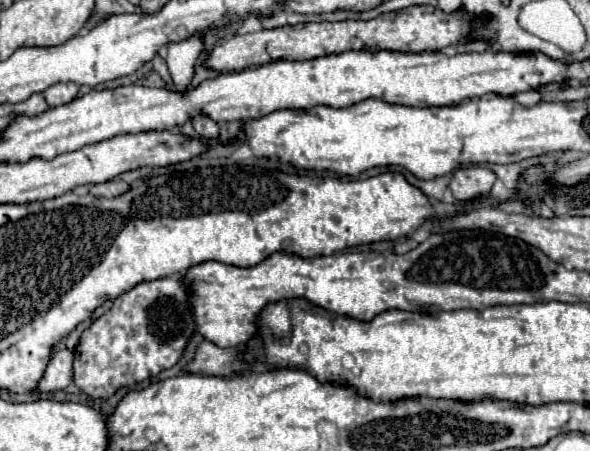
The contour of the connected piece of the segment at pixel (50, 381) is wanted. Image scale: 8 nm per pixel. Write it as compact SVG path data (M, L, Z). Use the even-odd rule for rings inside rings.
M59 349L45 371L45 377L37 385L37 393L53 393L65 389L73 381L73 351Z

